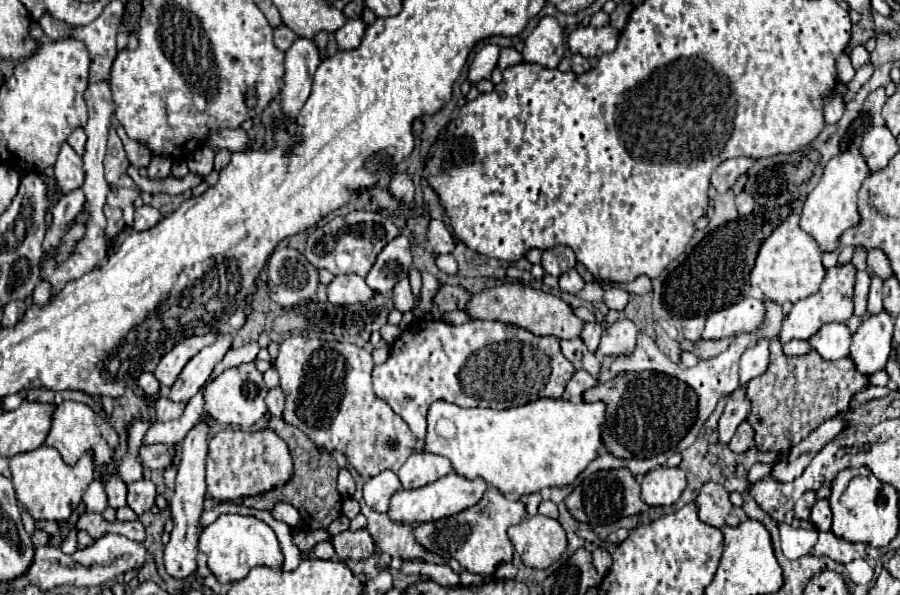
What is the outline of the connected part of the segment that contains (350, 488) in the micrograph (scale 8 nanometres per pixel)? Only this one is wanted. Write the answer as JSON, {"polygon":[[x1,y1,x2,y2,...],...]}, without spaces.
{"polygon":[[347,469,339,471,339,491,343,497,351,497,351,493,355,491,355,481]]}

